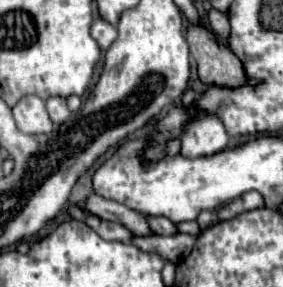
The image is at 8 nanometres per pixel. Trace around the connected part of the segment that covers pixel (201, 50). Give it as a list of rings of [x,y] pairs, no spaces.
[[[188,25],[184,29],[184,37],[190,47],[190,55],[198,63],[198,77],[204,85],[238,87],[246,81],[240,59],[236,59],[236,55],[232,55],[232,51],[228,51],[228,47],[204,25]]]

